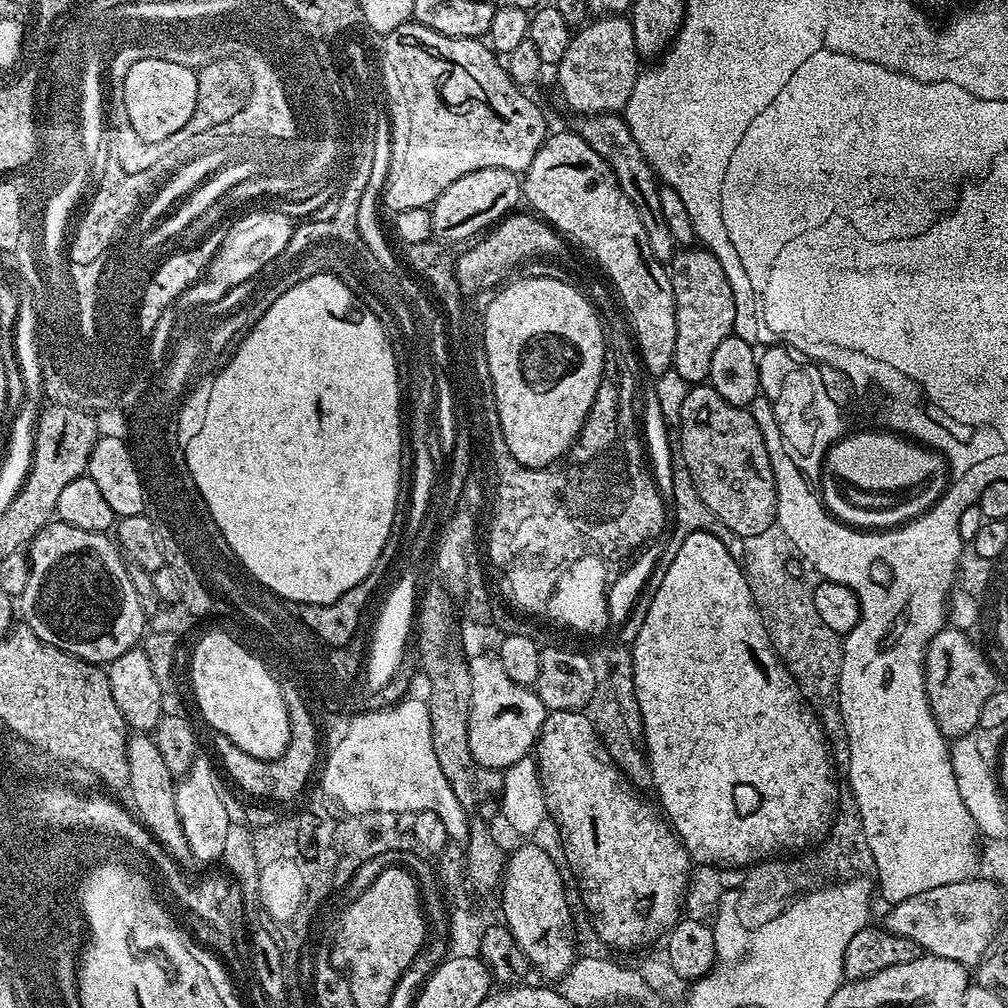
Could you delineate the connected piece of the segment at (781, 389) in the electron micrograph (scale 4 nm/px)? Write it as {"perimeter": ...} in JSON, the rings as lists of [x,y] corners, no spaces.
{"perimeter":[[[785,345],[770,346],[757,357],[760,391],[771,403],[782,430],[791,461],[809,481],[817,481],[823,473],[825,454],[845,435],[846,422],[830,391],[823,371],[811,362],[801,362]]]}

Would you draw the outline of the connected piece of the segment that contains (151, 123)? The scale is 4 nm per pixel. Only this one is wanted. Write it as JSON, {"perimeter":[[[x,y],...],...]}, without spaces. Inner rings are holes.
{"perimeter":[[[146,58],[126,70],[124,100],[129,124],[145,142],[167,142],[182,130],[194,114],[198,98],[195,71],[161,58]]]}

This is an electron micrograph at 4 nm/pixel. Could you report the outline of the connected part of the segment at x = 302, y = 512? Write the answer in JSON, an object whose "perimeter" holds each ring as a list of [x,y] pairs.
{"perimeter":[[[322,272],[314,274],[305,281],[298,282],[296,286],[291,286],[290,290],[286,290],[280,298],[264,314],[257,324],[250,329],[247,336],[235,345],[236,353],[232,356],[232,361],[219,369],[215,373],[219,379],[214,391],[212,391],[212,408],[208,408],[208,420],[204,420],[203,431],[200,436],[191,439],[190,445],[190,464],[192,473],[194,474],[194,482],[200,483],[200,487],[204,489],[204,495],[208,498],[208,503],[212,505],[213,512],[220,522],[220,527],[227,532],[227,539],[232,541],[233,548],[239,552],[247,561],[249,568],[260,576],[261,580],[267,581],[272,588],[280,589],[284,593],[287,600],[295,601],[297,605],[302,604],[329,604],[338,599],[342,594],[346,594],[346,590],[350,590],[350,586],[358,586],[358,582],[362,582],[362,578],[366,578],[366,574],[370,574],[370,570],[379,562],[379,555],[382,554],[383,547],[387,544],[387,539],[391,536],[392,523],[394,522],[396,499],[398,498],[399,482],[400,482],[400,451],[402,450],[403,438],[402,431],[402,386],[400,390],[400,376],[396,373],[396,365],[398,359],[395,356],[395,350],[392,348],[392,340],[389,339],[389,333],[386,331],[386,324],[373,313],[363,301],[352,292],[350,286],[340,279],[339,282],[332,280],[324,280]]]}

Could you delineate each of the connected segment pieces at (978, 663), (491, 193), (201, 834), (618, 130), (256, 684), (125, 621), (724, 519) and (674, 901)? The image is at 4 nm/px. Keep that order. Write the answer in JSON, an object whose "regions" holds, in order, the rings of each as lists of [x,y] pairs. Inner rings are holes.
{"regions":[[[[945,626],[928,643],[924,651],[924,689],[928,695],[928,705],[936,719],[938,730],[945,738],[957,738],[967,732],[979,728],[979,711],[986,703],[986,698],[998,689],[996,672],[990,661],[984,657],[984,652],[971,640],[967,631],[960,631],[953,626]]],[[[505,168],[474,170],[458,182],[450,182],[442,194],[430,205],[432,234],[440,241],[466,239],[476,230],[487,229],[504,219],[522,200],[522,180],[517,173]]],[[[204,754],[197,755],[185,776],[179,777],[175,785],[178,818],[182,824],[182,834],[190,846],[193,861],[204,864],[223,861],[226,834],[234,825],[234,818],[228,813],[228,804],[220,793],[220,780]]],[[[605,114],[603,116],[580,116],[574,125],[575,131],[610,166],[610,170],[618,178],[618,186],[622,186],[622,194],[634,202],[634,210],[638,210],[638,219],[642,222],[642,230],[646,230],[646,238],[650,238],[650,250],[654,250],[654,258],[661,262],[671,261],[678,245],[671,237],[666,226],[665,215],[662,214],[659,190],[661,181],[656,171],[650,166],[646,154],[642,154],[642,146],[634,142],[634,134],[630,134],[630,126],[624,121],[623,115]]],[[[226,634],[209,637],[209,640],[200,636],[195,644],[192,692],[209,729],[226,734],[234,746],[246,750],[246,754],[254,754],[254,758],[278,759],[290,738],[288,708],[264,668],[257,660],[252,660],[252,656],[244,656],[244,651],[232,639],[227,639]]],[[[53,522],[46,525],[26,549],[30,578],[26,580],[26,590],[18,597],[18,612],[24,615],[21,616],[23,623],[34,630],[42,642],[101,666],[126,654],[126,650],[137,647],[146,632],[146,617],[137,591],[130,582],[129,565],[121,549],[108,538],[105,533],[78,530],[69,524]]],[[[705,382],[689,387],[686,398],[683,399],[678,428],[678,456],[679,459],[680,456],[684,459],[684,464],[692,475],[698,500],[705,504],[717,521],[726,525],[738,537],[752,537],[769,531],[776,524],[776,479],[762,430],[758,430],[758,422],[754,422],[751,411],[747,407],[739,408],[726,402],[718,390]]],[[[583,711],[562,712],[562,758],[550,758],[550,774],[539,774],[539,777],[541,786],[544,788],[544,801],[548,807],[548,812],[554,814],[555,822],[560,828],[567,871],[570,873],[570,876],[570,871],[572,871],[572,876],[576,879],[577,884],[575,887],[590,897],[589,904],[592,905],[592,910],[587,915],[590,917],[602,942],[612,950],[616,950],[616,948],[642,948],[641,950],[644,950],[649,946],[655,945],[658,941],[656,939],[659,936],[661,939],[674,927],[677,920],[681,919],[682,905],[685,903],[686,893],[690,887],[690,880],[688,881],[688,868],[690,869],[688,852],[680,841],[679,836],[676,835],[672,825],[662,815],[661,809],[655,803],[652,803],[653,805],[647,804],[639,796],[641,793],[637,791],[632,781],[625,775],[624,770],[620,769],[611,760],[606,746],[600,740],[599,734],[596,733],[591,716]]]]}

